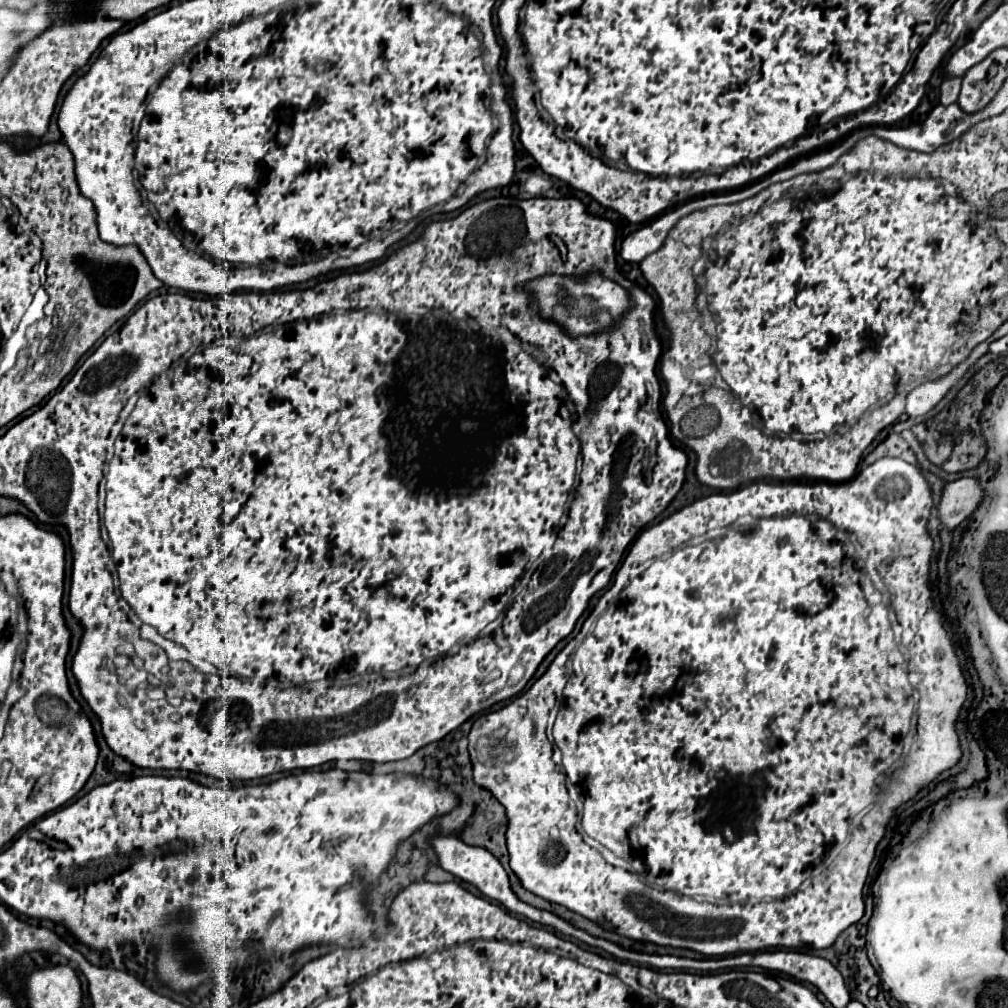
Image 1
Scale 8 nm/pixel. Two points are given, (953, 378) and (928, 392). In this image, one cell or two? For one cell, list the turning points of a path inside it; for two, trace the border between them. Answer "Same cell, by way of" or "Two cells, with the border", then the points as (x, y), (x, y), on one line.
Same cell, by way of (940, 388)

